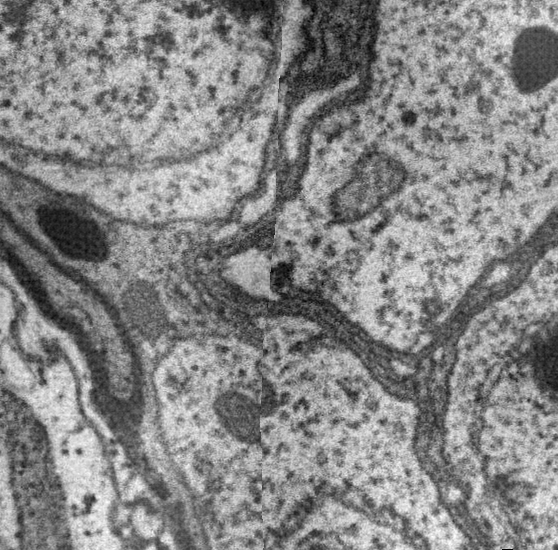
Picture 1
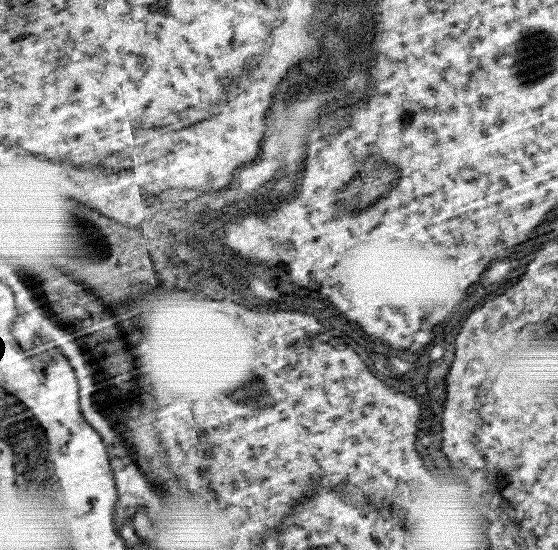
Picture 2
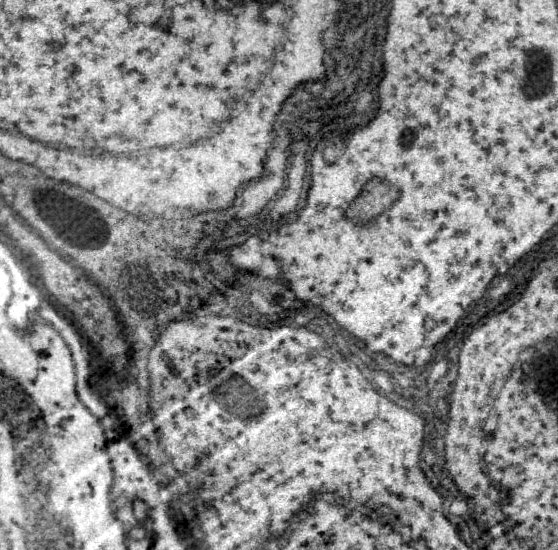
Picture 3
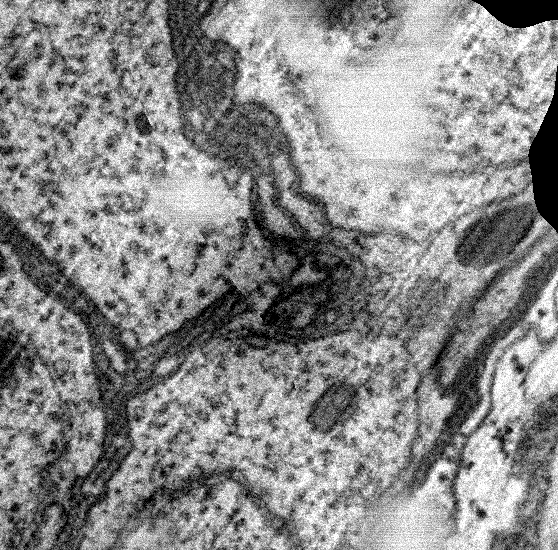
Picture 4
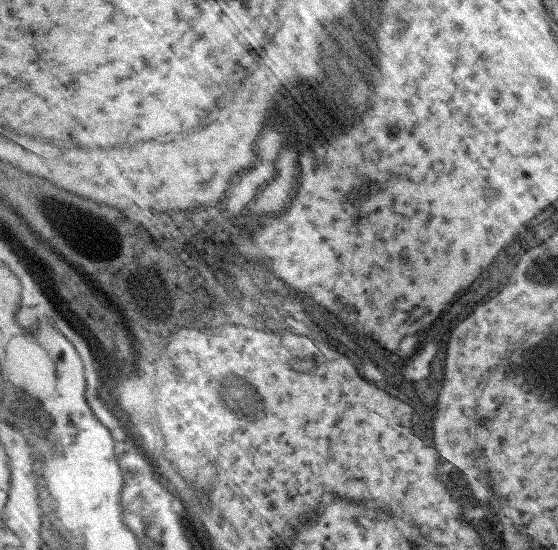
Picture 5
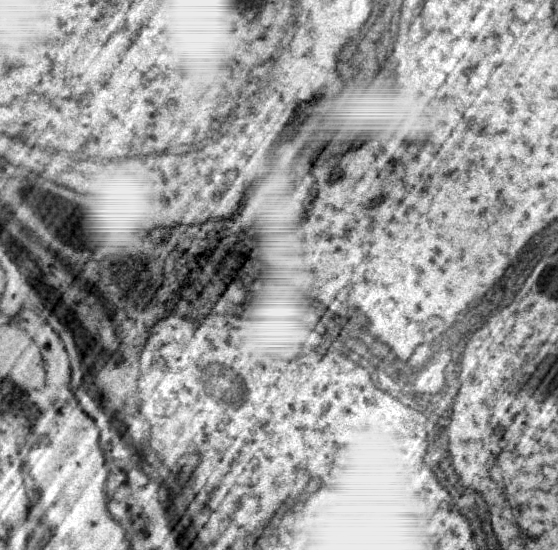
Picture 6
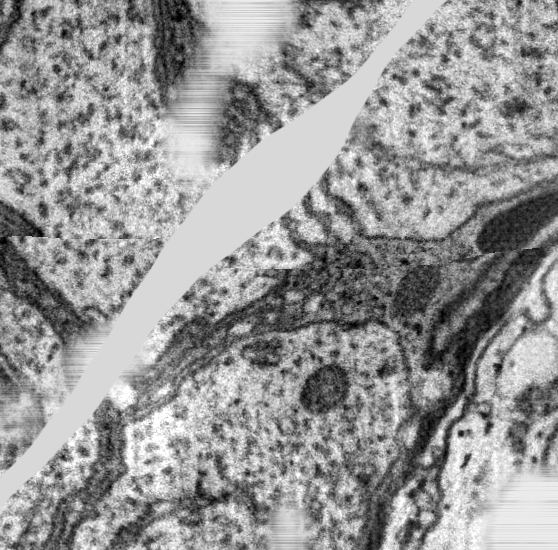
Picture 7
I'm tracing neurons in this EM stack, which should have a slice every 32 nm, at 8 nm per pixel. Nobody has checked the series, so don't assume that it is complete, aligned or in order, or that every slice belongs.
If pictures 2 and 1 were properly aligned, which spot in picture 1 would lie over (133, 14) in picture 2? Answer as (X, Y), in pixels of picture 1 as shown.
(135, 47)

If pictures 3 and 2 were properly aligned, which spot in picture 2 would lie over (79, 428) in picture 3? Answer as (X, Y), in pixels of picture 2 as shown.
(81, 445)

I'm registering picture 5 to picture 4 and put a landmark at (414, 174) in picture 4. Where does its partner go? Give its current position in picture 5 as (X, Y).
(136, 147)

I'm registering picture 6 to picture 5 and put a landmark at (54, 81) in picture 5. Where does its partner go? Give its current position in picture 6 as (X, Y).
(68, 91)

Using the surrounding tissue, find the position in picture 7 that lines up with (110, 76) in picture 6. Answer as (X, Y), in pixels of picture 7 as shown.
(478, 86)

